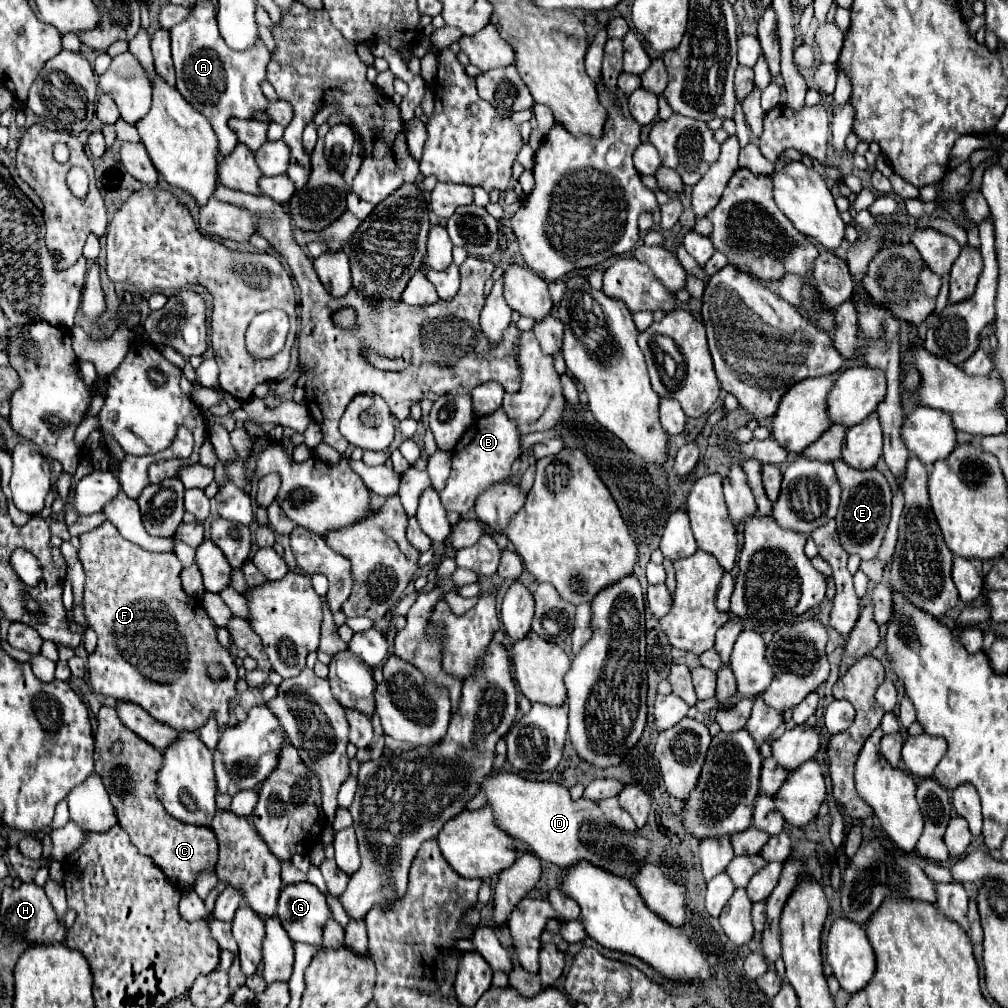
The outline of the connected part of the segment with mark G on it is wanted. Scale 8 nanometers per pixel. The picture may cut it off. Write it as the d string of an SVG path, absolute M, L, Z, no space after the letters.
M298 882L282 888L276 916L294 942L322 946L322 926L332 914L326 896L314 884Z

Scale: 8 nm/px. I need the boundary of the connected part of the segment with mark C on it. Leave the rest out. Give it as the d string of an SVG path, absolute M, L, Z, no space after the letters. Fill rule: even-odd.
M100 706L96 720L98 728L94 734L94 772L100 774L104 780L110 802L118 816L118 824L124 828L124 832L128 832L138 852L142 856L152 858L180 892L190 892L194 888L196 876L200 872L212 872L218 864L218 842L212 834L212 828L184 824L172 818L156 800L154 780L162 764L162 752L158 748L128 730L118 720L116 710L112 706ZM116 740L124 742L124 750L122 756L112 758L110 746Z

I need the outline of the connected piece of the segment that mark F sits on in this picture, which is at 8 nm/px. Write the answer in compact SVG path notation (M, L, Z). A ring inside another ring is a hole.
M104 522L100 524L98 528L86 532L80 536L80 548L78 548L78 556L82 560L82 566L84 566L84 572L86 572L86 586L84 586L84 612L86 612L86 618L88 618L88 624L90 628L98 634L98 644L94 648L94 652L88 656L88 680L94 688L94 692L98 694L106 694L106 696L112 696L116 700L130 700L138 706L142 706L154 720L158 722L164 722L172 728L176 728L178 732L180 730L198 730L210 714L218 714L218 724L224 726L228 722L228 702L236 696L236 680L238 680L238 668L230 656L230 652L226 648L220 646L220 642L216 640L216 632L214 632L214 626L208 618L208 614L204 614L204 608L200 604L200 600L196 598L190 598L184 590L182 590L182 584L180 584L180 570L182 570L182 564L180 560L176 558L176 554L160 554L160 552L146 552L144 548L140 548L138 544L132 544L128 542L124 536L120 536L120 532L110 524L110 522ZM210 666L222 666L226 670L226 676L214 680L210 674L208 674L208 668Z

